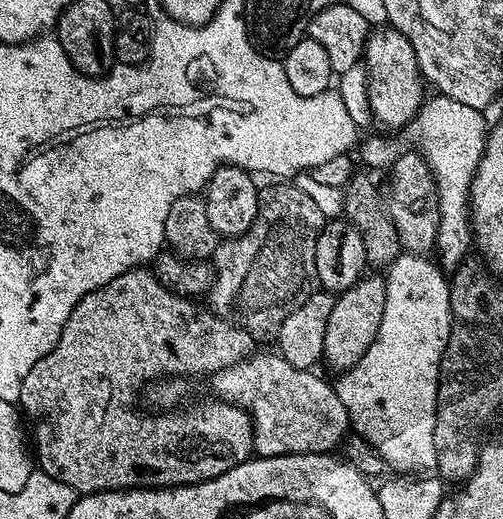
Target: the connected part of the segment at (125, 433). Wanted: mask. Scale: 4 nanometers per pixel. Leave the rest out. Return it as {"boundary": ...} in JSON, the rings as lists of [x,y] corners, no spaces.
{"boundary":[[[142,265],[120,273],[120,277],[108,281],[108,285],[88,293],[78,302],[76,309],[72,309],[56,345],[48,354],[40,357],[40,361],[36,361],[36,365],[32,365],[32,370],[28,372],[28,377],[24,377],[24,381],[16,393],[20,410],[32,428],[32,447],[36,452],[37,466],[44,474],[64,485],[68,485],[79,496],[95,495],[101,491],[132,491],[152,487],[193,487],[195,483],[207,483],[210,479],[228,473],[228,469],[246,462],[255,454],[254,426],[250,420],[250,412],[242,407],[237,407],[231,403],[213,401],[214,403],[198,403],[195,407],[188,408],[187,411],[174,409],[169,413],[156,413],[160,415],[141,415],[134,408],[134,394],[146,382],[149,384],[151,381],[158,381],[163,377],[191,377],[190,375],[213,377],[218,371],[223,371],[225,367],[243,362],[255,354],[256,341],[248,332],[237,327],[235,323],[228,322],[227,319],[221,319],[219,315],[215,315],[209,309],[198,311],[198,307],[194,303],[197,302],[193,298],[173,295],[167,287],[160,285],[160,281],[154,275],[153,270]]]}

